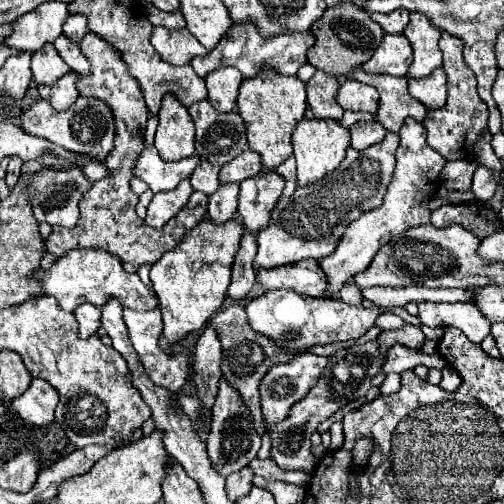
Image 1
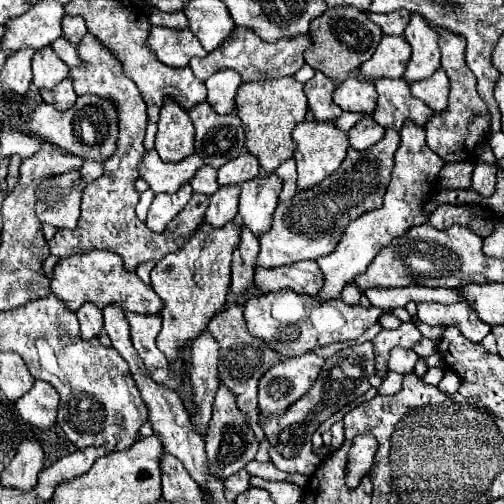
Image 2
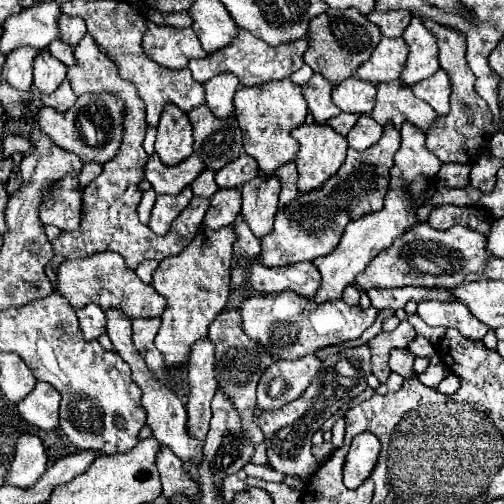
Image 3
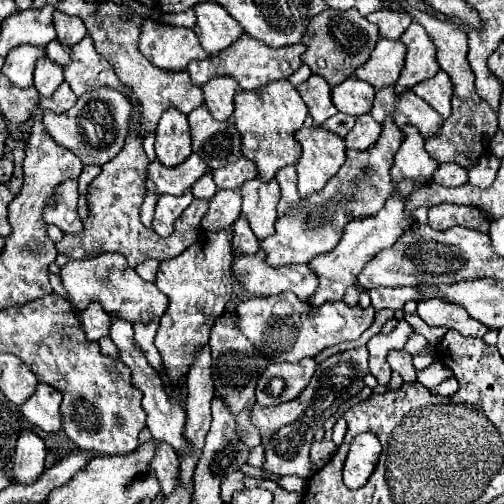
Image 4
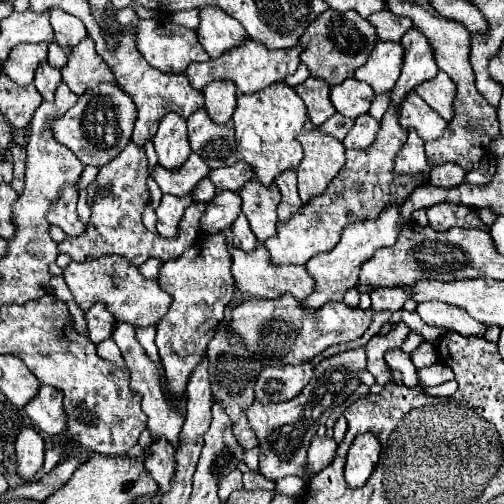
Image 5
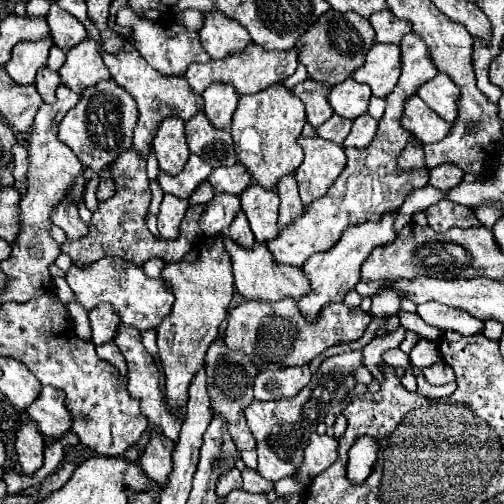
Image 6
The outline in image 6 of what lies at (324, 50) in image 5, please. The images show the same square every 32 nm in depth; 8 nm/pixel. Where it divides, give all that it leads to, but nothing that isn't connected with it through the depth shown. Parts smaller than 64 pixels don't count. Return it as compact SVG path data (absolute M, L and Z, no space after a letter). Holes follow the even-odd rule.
M330 10L316 24L312 24L304 36L296 40L296 50L298 50L298 62L306 66L308 76L312 80L322 82L326 86L334 86L350 78L352 72L364 64L364 56L372 48L372 44L374 44L374 32L366 18L362 18L356 12L342 14Z

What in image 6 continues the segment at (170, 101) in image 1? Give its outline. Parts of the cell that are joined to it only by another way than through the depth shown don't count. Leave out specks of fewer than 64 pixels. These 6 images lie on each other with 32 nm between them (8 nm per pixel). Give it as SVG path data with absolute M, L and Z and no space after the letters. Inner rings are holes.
M176 116L166 118L158 128L152 148L156 152L158 166L162 172L168 172L172 176L180 174L190 156L190 150L184 140L184 122Z

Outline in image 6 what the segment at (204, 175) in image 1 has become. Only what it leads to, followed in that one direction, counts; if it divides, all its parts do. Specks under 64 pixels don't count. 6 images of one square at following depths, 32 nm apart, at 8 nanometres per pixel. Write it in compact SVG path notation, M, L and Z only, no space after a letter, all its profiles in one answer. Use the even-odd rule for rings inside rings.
M204 182L204 184L200 184L200 188L196 188L196 192L188 198L188 204L190 206L194 206L194 204L208 204L210 200L214 198L214 192L212 192L212 186L208 184L208 182Z

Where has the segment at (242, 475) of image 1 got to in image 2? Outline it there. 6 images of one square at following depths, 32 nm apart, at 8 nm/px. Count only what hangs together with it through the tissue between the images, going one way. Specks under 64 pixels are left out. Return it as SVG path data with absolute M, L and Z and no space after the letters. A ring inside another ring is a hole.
M240 470L240 472L232 474L232 476L228 476L228 478L224 480L224 494L226 494L226 500L232 502L240 492L246 492L246 490L250 488L248 480L250 480L250 474L248 474L246 470Z

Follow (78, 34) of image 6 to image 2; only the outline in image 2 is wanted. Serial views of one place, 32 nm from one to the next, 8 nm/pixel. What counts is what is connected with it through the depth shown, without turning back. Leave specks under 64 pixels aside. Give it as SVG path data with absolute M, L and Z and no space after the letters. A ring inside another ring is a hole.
M64 16L64 20L62 20L62 36L68 42L78 44L86 32L88 30L86 30L86 24L84 24L82 16Z

